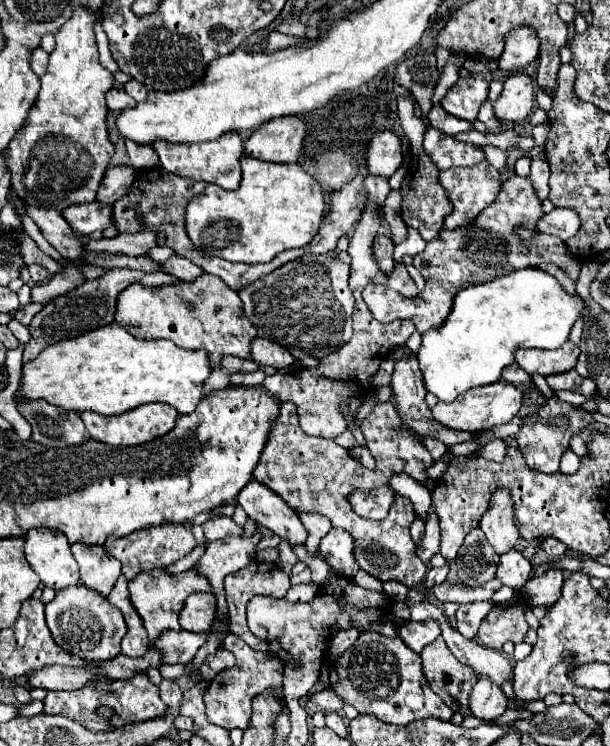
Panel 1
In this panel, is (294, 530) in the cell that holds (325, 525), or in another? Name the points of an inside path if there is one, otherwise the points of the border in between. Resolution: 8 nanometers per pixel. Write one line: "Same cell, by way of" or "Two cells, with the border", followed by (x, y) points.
Two cells, with the border (299, 512), (299, 516), (302, 520), (302, 523), (307, 527), (307, 530), (309, 531), (309, 537), (307, 538), (305, 546)

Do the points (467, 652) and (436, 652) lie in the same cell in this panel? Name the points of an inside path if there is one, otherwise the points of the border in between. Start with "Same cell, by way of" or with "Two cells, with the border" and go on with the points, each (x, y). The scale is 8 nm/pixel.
Two cells, with the border (441, 636), (444, 638), (448, 649), (454, 654), (454, 657), (458, 661), (473, 667), (474, 671), (477, 672), (477, 676), (479, 676)

